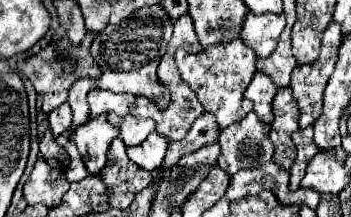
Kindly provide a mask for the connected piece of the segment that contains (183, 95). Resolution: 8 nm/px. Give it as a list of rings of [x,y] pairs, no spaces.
[[[174,66],[174,78],[168,78],[162,82],[170,92],[170,104],[160,110],[156,102],[150,98],[138,96],[136,106],[130,108],[130,114],[136,118],[152,118],[156,120],[156,132],[168,140],[180,140],[186,136],[192,122],[204,112],[202,104],[198,102],[196,94],[180,80],[176,66]]]

